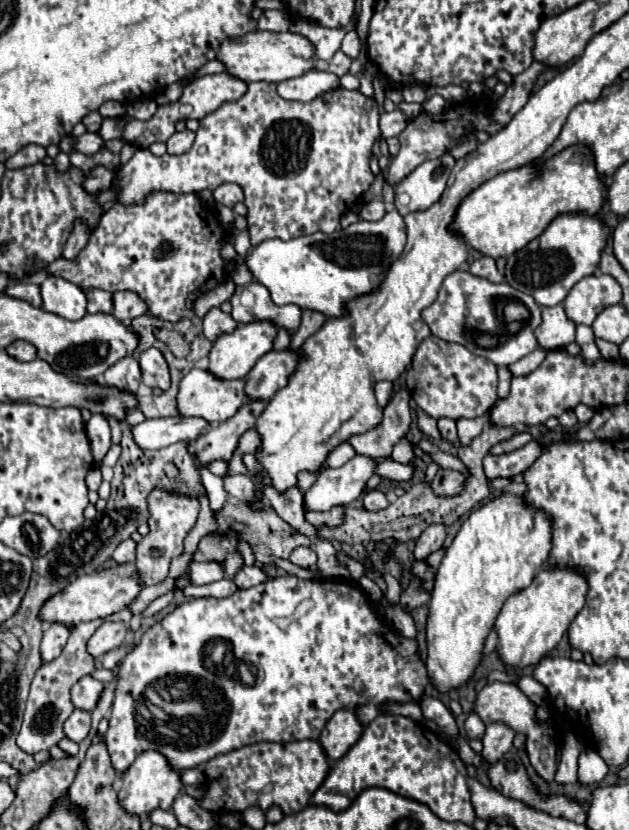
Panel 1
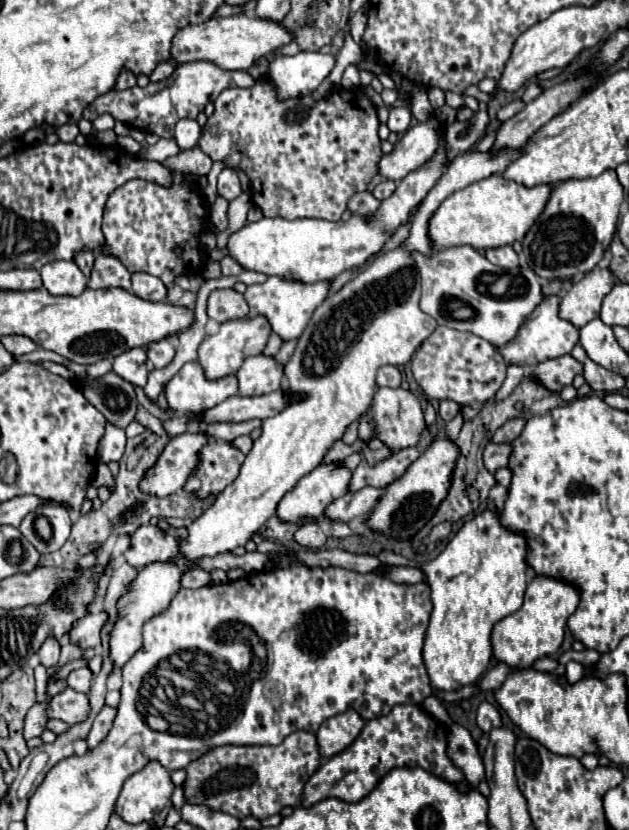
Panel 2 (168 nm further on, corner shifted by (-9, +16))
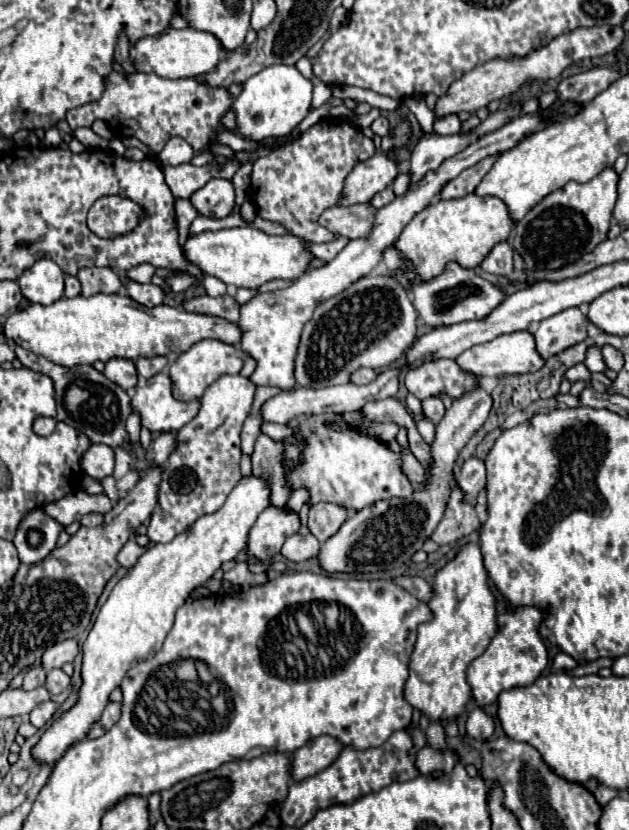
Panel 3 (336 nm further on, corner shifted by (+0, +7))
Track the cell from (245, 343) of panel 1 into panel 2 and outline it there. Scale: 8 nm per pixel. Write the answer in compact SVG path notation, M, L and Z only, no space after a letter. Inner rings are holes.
M265 316L239 318L239 320L223 322L217 334L213 334L207 340L201 342L197 360L205 368L205 376L211 378L211 380L235 374L237 368L241 368L245 358L249 358L249 356L253 356L257 352L263 352L267 340L269 340L269 334L271 334L271 324L269 324L269 320Z

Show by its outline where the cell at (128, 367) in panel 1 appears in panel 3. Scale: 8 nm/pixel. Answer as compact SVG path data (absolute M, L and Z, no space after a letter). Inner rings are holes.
M110 359L106 363L106 369L104 369L104 375L114 381L116 385L120 385L122 389L130 391L136 387L136 381L138 381L138 373L136 373L136 365L134 361L130 359Z

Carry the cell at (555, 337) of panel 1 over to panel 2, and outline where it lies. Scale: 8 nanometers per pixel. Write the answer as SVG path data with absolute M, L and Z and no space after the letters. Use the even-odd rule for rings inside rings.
M557 294L547 296L527 318L525 324L521 326L521 332L517 336L517 340L513 344L509 344L509 348L497 348L501 352L501 356L505 356L507 364L521 364L521 366L535 366L541 360L547 358L557 358L565 352L571 352L573 346L579 340L579 328L573 326L571 322L563 320L559 316L559 304L561 298Z

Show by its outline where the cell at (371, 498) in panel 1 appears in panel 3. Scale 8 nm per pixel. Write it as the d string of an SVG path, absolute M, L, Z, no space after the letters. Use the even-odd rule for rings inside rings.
M320 503L320 505L314 505L308 513L308 529L320 543L324 543L328 537L332 537L340 529L346 517L348 513L344 513L340 505Z

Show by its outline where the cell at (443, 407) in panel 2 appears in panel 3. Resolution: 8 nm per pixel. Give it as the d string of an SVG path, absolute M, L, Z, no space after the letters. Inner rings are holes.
M428 397L422 401L422 411L428 419L432 419L434 423L440 423L444 417L444 403L440 397Z

